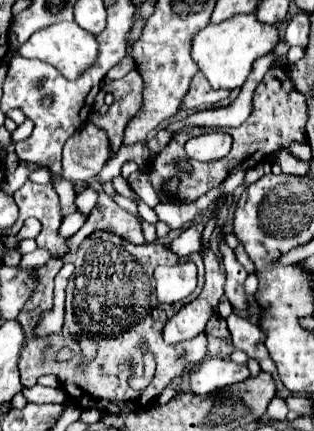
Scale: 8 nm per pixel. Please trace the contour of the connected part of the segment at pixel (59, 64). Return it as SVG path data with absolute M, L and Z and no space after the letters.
M59 22L59 24L53 24L49 28L35 32L19 48L19 54L23 58L39 58L55 66L63 76L67 76L67 80L77 80L81 72L85 72L87 68L91 68L91 64L95 64L95 56L99 56L99 44L91 32L79 28L75 22Z

